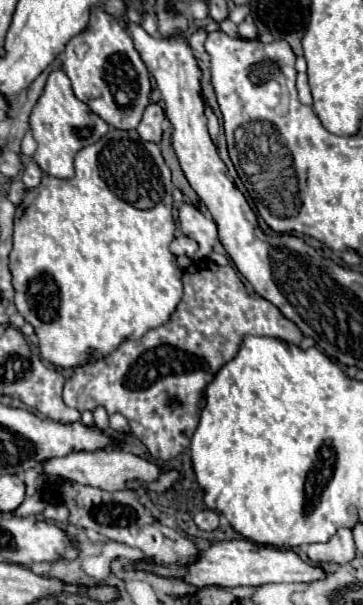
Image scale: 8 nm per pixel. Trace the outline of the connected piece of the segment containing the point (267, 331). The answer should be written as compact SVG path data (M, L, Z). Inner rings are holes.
M213 261L193 263L183 273L183 289L183 297L167 323L147 331L141 339L123 341L113 353L105 355L103 359L91 359L93 351L87 351L87 361L75 367L71 377L63 385L65 405L79 411L93 411L97 405L103 405L109 415L125 415L131 431L139 437L141 443L147 445L151 455L161 461L169 461L189 447L189 441L197 429L199 411L205 403L205 399L201 399L205 385L215 377L217 369L221 369L225 361L231 361L235 357L243 335L267 335L289 341L293 345L299 345L303 337L299 327L293 321L285 319L273 303L249 291L239 279L237 269L231 265L221 267Z

